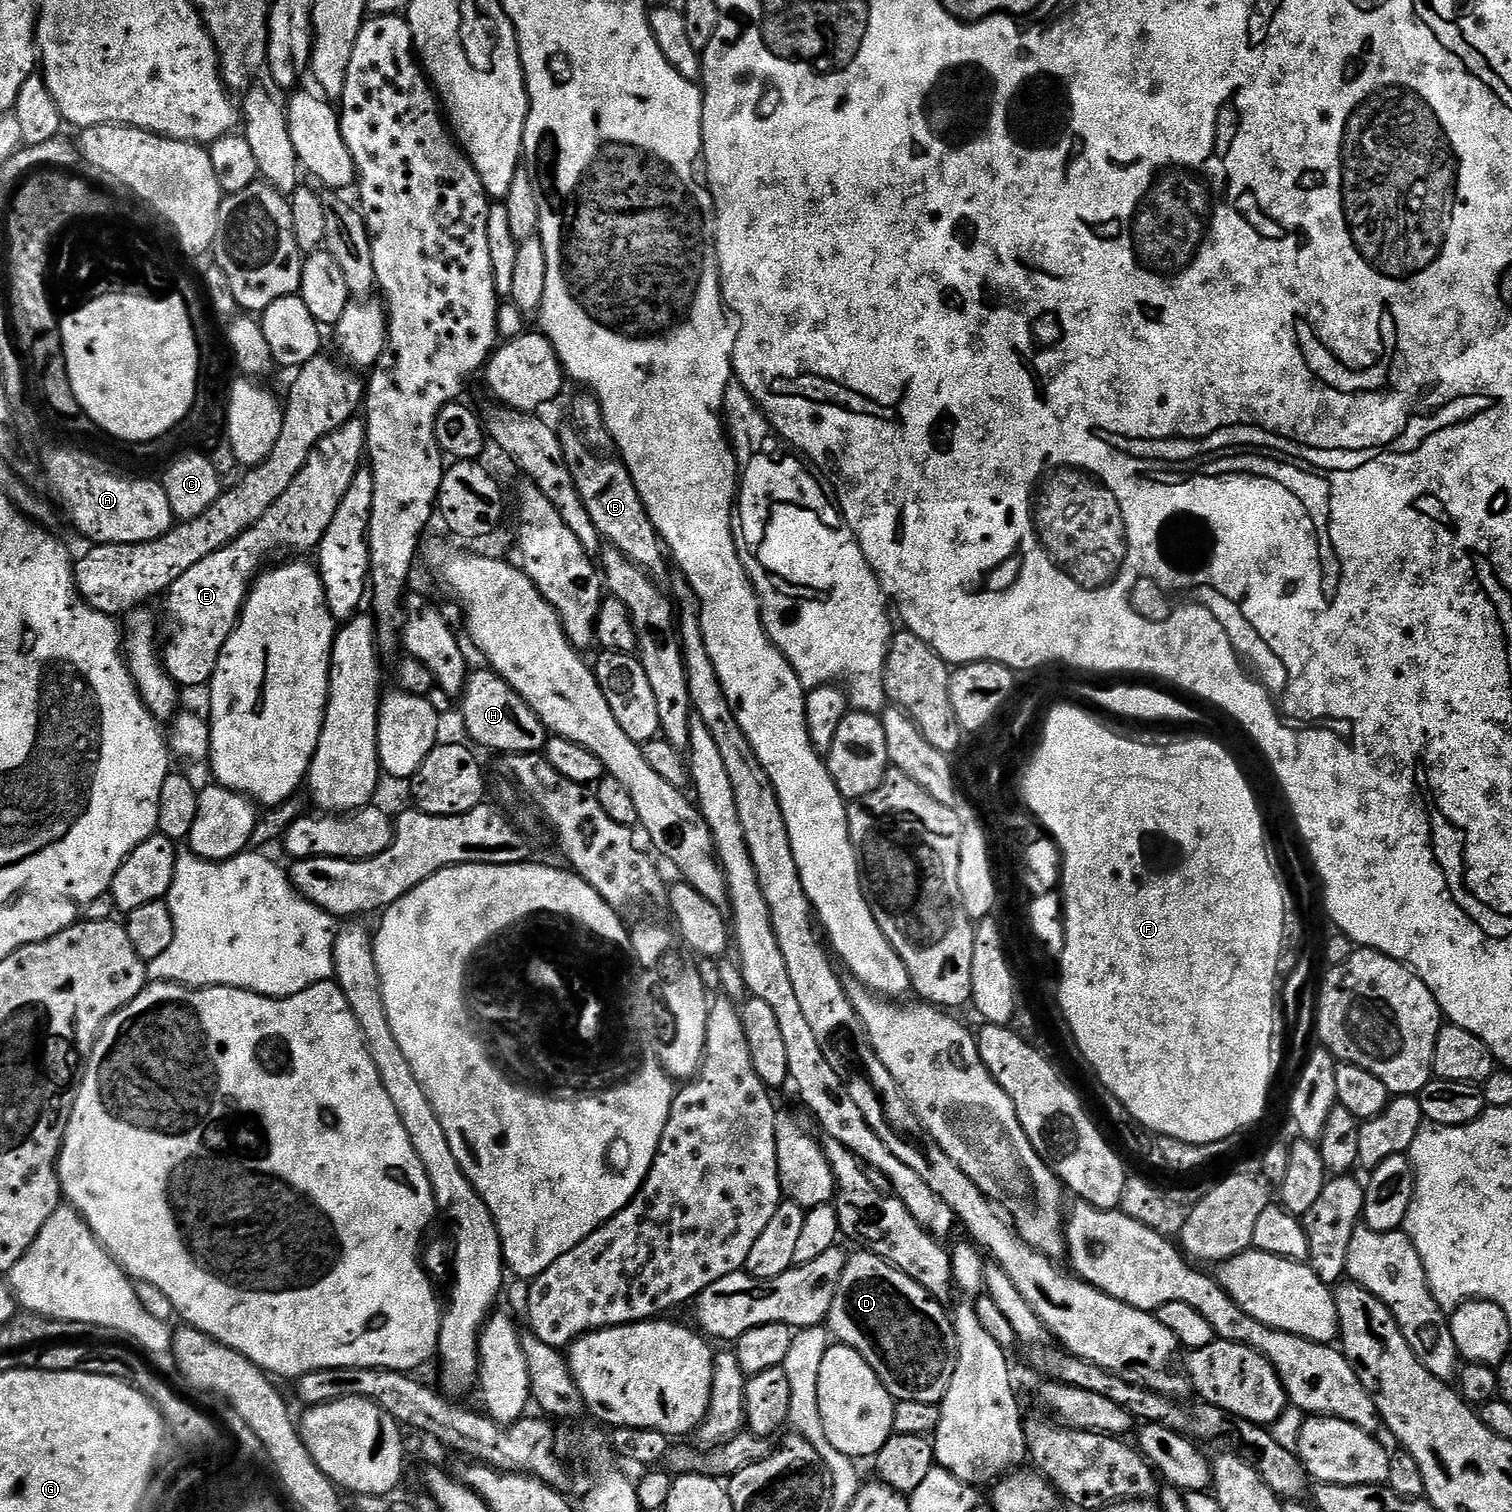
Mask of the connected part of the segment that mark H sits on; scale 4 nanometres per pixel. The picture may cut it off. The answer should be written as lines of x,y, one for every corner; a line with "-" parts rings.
473,671
464,683
458,710
459,706
464,715
464,728
468,731
467,739
473,745
493,748
496,754
536,754
546,743
546,729
538,714
534,714
527,702
496,672

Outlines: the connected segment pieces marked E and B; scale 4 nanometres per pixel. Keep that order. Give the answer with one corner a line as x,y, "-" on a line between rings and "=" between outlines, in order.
360,418
348,420
342,426
338,426
338,430
323,436
318,446
310,450
310,458
306,458
306,466
302,466
294,482
290,482
286,494
282,494
282,498
278,498
278,502
274,502
270,510
266,510
264,517
254,527
246,529
234,542
222,546
222,550
202,558
202,562
196,563
195,566
190,566
190,570
186,570
182,578
173,582
166,593
168,612
172,615
172,637
169,638
165,648
163,645
162,663
168,677
181,689
196,688
199,684
207,685
211,681
214,670
218,666
218,658
222,654
222,646
226,646
226,638
230,638
230,634
240,623
240,611
244,609
244,603
256,577
269,563
267,560
275,552
311,553
320,545
322,534
326,534
346,490
350,490
350,482
354,474
362,466
367,443
368,425
=
565,426
564,429
561,427
558,435
562,454
566,454
566,466
570,466
570,478
574,478
574,486
577,487
585,509
589,511
593,526
611,547
622,550
622,554
626,554
630,562
643,568
649,576
660,578
664,572
666,549
646,514
646,506
624,461
596,452
571,426

